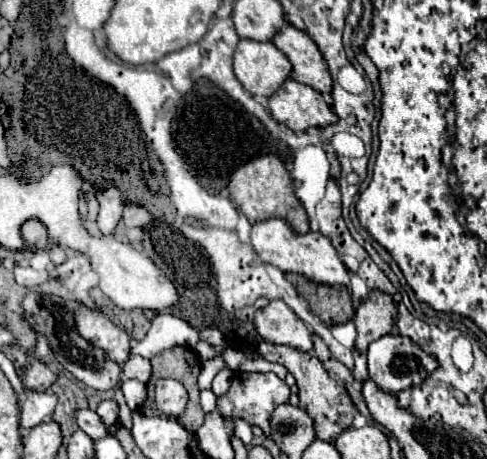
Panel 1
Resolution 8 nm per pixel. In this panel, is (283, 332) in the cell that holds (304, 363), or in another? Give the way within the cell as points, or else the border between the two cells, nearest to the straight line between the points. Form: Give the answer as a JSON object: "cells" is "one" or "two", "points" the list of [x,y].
{"cells":"two","points":[[259,340],[269,341],[273,344],[284,344],[287,346],[292,346],[293,348],[298,348],[303,352],[312,353]]}

